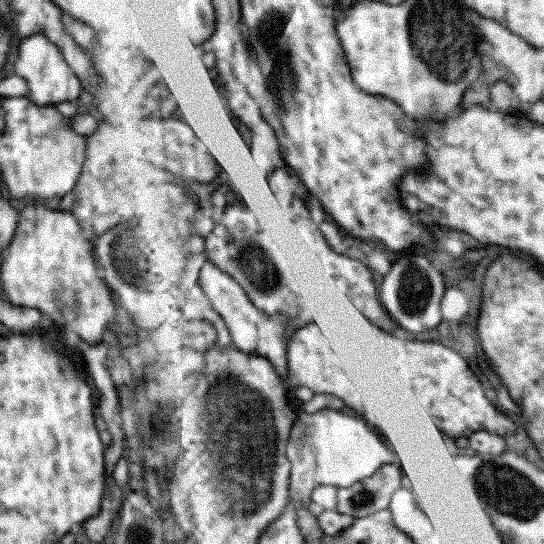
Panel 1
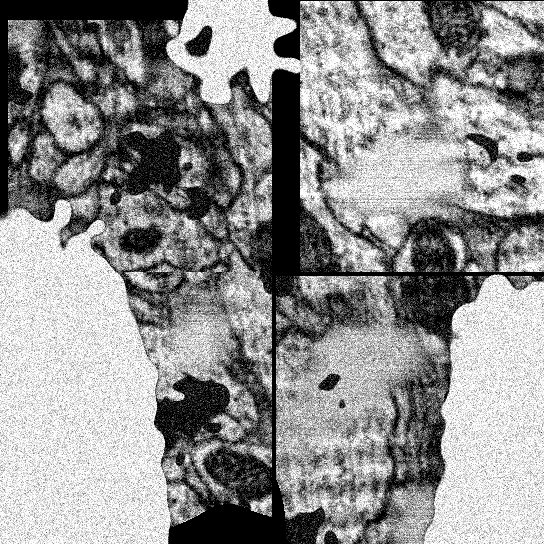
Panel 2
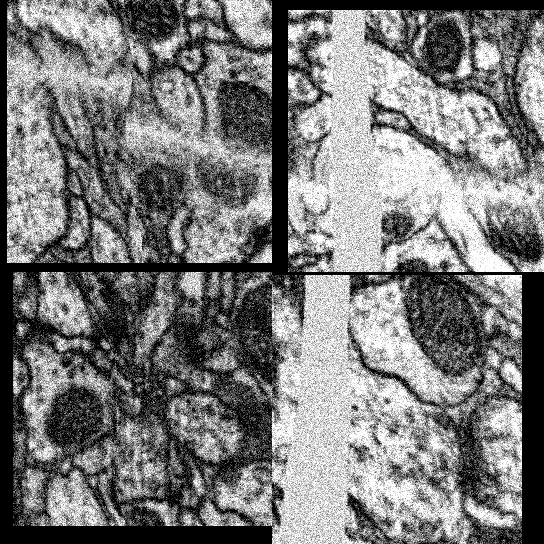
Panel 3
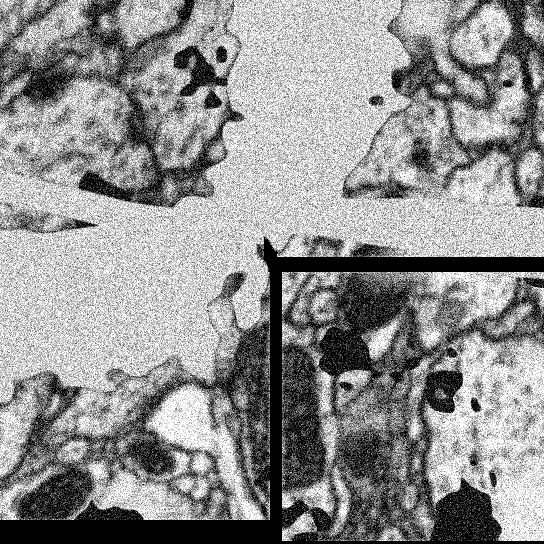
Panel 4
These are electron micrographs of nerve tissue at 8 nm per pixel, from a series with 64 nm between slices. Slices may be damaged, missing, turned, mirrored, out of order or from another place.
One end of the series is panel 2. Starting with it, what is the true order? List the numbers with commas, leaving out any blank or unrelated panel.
2, 4, 1, 3

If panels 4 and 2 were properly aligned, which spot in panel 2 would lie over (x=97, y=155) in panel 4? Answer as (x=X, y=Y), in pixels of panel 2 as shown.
(x=475, y=158)

